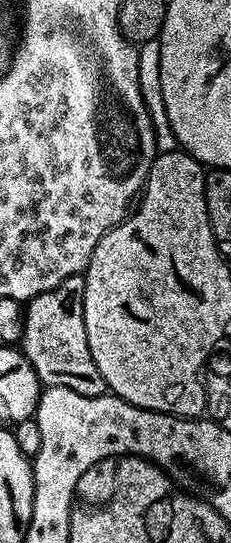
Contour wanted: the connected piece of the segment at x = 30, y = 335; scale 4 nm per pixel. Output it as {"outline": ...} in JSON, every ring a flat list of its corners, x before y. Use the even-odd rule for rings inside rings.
{"outline":[[83,274,66,277,54,289,27,300,22,350,44,387,70,389,86,397,105,394,104,378,90,357,86,341]]}

